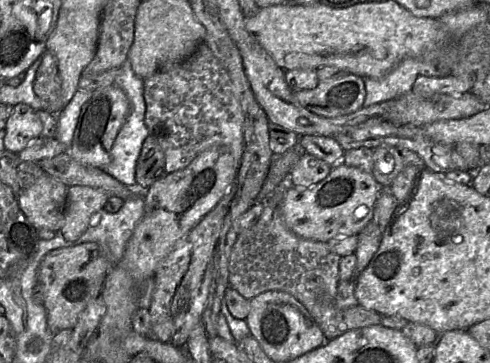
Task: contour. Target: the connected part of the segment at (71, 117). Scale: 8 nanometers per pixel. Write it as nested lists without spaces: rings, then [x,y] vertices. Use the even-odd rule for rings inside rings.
[[[78,89],[71,101],[60,111],[59,124],[56,126],[55,135],[57,139],[69,149],[78,119],[83,106],[92,97],[93,92]]]

